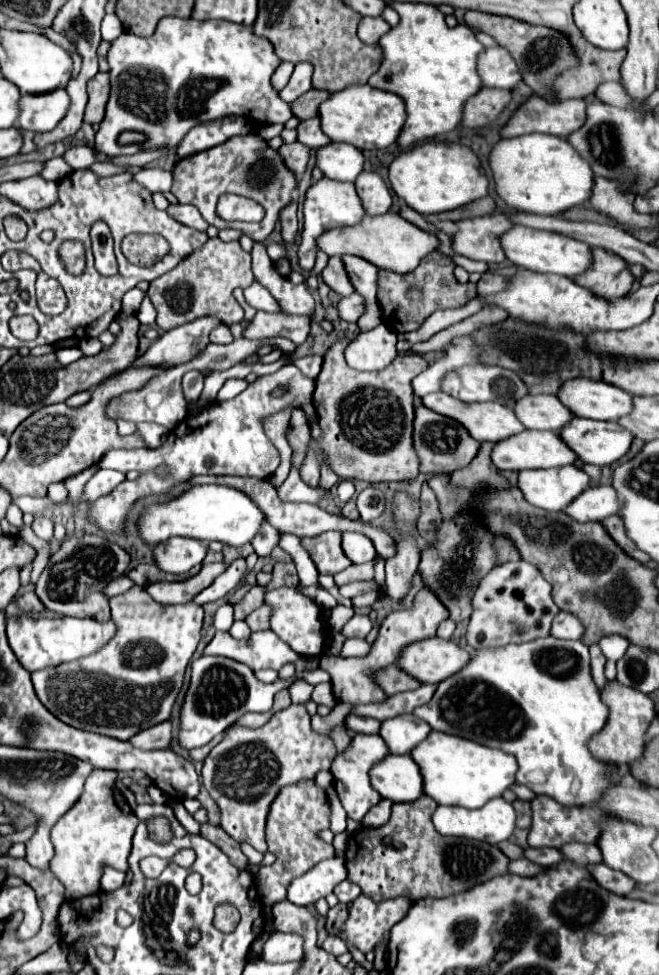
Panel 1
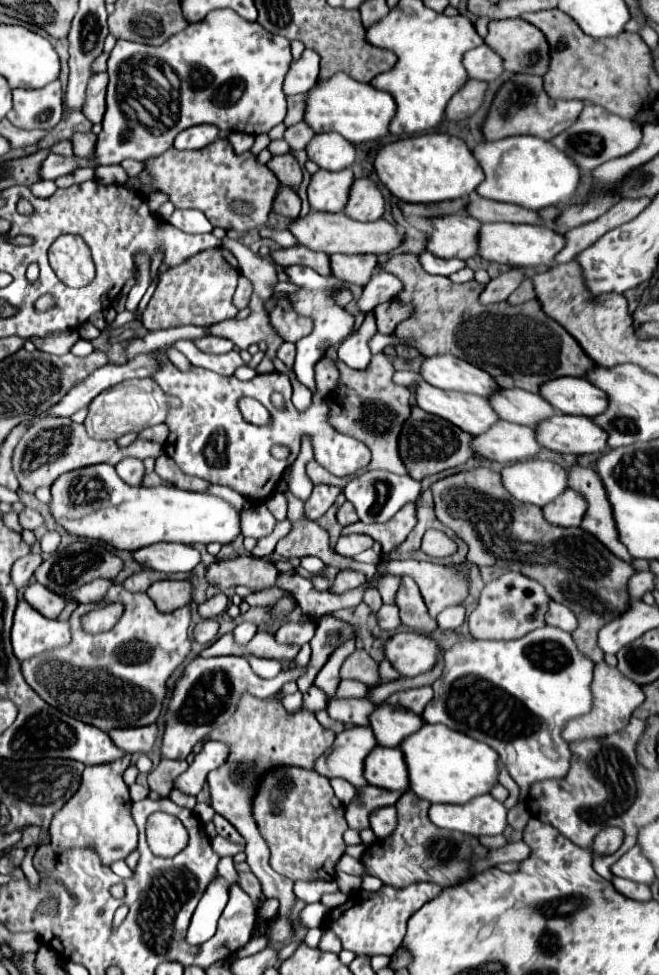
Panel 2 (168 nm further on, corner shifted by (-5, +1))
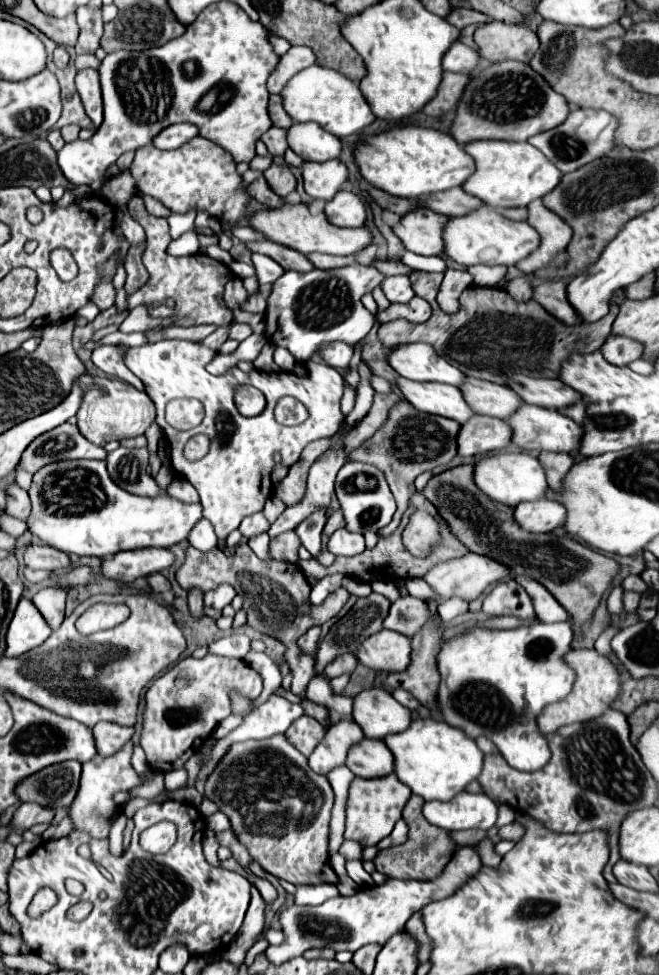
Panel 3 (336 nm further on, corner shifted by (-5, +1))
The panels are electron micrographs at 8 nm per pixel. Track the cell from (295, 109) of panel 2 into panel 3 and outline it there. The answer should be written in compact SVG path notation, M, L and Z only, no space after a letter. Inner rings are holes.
M278 94L270 96L270 120L278 128L290 128L294 124L294 120L286 114L286 110L282 106L282 96L278 96Z

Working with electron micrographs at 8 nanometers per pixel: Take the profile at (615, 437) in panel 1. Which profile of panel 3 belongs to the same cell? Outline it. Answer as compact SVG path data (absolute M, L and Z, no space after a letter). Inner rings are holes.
M522 406L514 418L508 418L510 426L514 426L514 446L522 450L542 450L542 452L576 452L584 438L584 428L576 424L572 418L560 414L558 410L548 410L540 406Z

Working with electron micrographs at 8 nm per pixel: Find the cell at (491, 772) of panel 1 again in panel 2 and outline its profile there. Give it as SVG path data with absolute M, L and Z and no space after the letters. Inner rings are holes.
M424 724L400 746L404 750L410 790L418 798L442 804L464 804L474 796L488 794L498 774L498 752L462 732L442 724Z

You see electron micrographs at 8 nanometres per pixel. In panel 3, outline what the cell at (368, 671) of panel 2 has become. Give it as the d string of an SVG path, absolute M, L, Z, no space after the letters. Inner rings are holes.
M342 654L338 656L334 662L330 662L330 666L324 670L330 678L336 678L336 676L342 676L342 674L352 674L354 668L356 668L358 660L354 654Z

